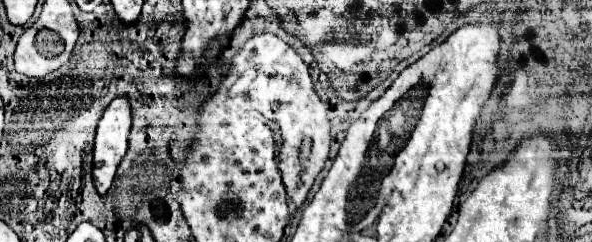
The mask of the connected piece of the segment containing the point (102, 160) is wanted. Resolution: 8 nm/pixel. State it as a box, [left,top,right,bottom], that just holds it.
[93,97,131,195]

